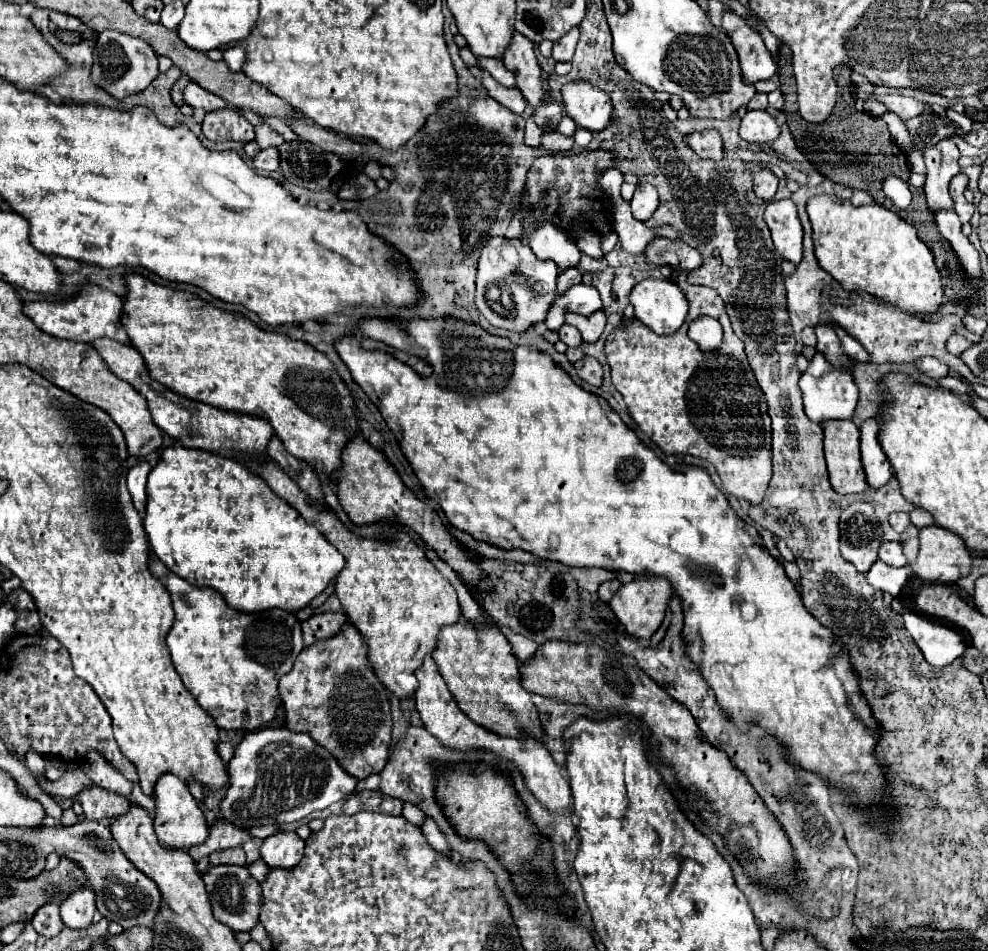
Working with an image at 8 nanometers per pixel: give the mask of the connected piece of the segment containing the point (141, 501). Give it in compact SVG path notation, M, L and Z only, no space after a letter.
M142 461L138 465L134 465L128 471L128 491L132 495L132 503L138 509L140 515L144 515L144 505L146 505L146 477L150 473L150 463Z

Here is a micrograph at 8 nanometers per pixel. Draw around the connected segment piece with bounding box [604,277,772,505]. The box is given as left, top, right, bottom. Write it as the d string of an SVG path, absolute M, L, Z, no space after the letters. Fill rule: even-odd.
M678 277L678 287L686 295L690 309L686 323L674 335L656 335L654 331L646 329L646 325L634 319L630 325L618 325L606 341L606 357L612 369L612 383L622 393L630 415L638 423L638 427L656 443L666 455L694 455L700 459L710 461L720 479L724 489L734 495L736 499L746 499L752 505L760 505L764 493L768 489L772 477L772 429L770 429L770 415L766 397L748 365L744 343L734 335L730 327L730 319L726 315L724 303L710 287L692 285ZM708 315L720 321L724 329L722 345L714 351L702 351L688 335L688 323Z

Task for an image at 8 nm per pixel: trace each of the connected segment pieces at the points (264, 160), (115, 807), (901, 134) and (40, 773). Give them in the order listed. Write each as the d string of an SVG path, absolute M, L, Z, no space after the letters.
M274 147L262 149L262 151L254 157L254 167L256 167L256 169L262 169L262 171L276 171L276 169L280 167L278 149L274 149Z
M92 787L74 797L84 807L84 815L88 819L104 819L104 817L120 817L130 809L130 801L118 793L110 793L102 787Z
M886 113L882 119L888 123L888 131L890 131L894 143L900 145L906 153L912 153L914 145L912 145L912 139L910 139L910 135L908 135L908 131L904 127L904 121L894 113Z
M36 753L26 755L26 767L34 777L44 777L44 759L38 757Z

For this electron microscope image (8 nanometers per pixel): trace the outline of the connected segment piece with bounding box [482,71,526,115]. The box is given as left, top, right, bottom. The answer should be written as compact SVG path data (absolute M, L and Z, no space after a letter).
M486 71L482 73L482 83L484 83L484 89L488 91L488 95L492 99L496 99L500 105L508 107L512 113L518 113L518 115L524 113L526 101L524 101L524 97L522 97L522 93L518 89L508 89L508 87L498 85Z

